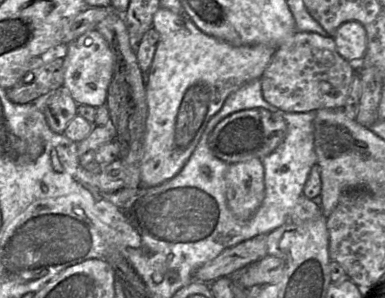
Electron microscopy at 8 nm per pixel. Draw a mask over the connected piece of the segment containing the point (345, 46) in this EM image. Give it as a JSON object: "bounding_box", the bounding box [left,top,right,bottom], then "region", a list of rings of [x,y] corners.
{"bounding_box":[335,21,367,65],"region":[[[348,21],[342,24],[335,36],[338,53],[350,63],[356,65],[365,56],[367,50],[367,33],[358,21]]]}

